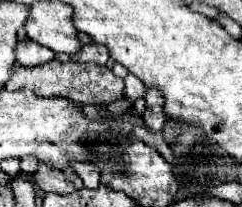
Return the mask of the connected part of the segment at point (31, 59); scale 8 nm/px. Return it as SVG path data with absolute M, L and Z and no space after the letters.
M25 39L17 45L17 63L23 65L23 67L35 67L35 65L41 65L41 63L47 63L55 57L55 53L31 39Z

